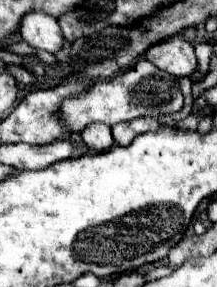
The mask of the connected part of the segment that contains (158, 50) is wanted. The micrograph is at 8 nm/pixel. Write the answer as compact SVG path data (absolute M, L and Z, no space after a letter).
M180 35L156 43L154 47L150 47L150 51L146 51L144 59L176 77L190 77L196 71L194 47L188 39Z

